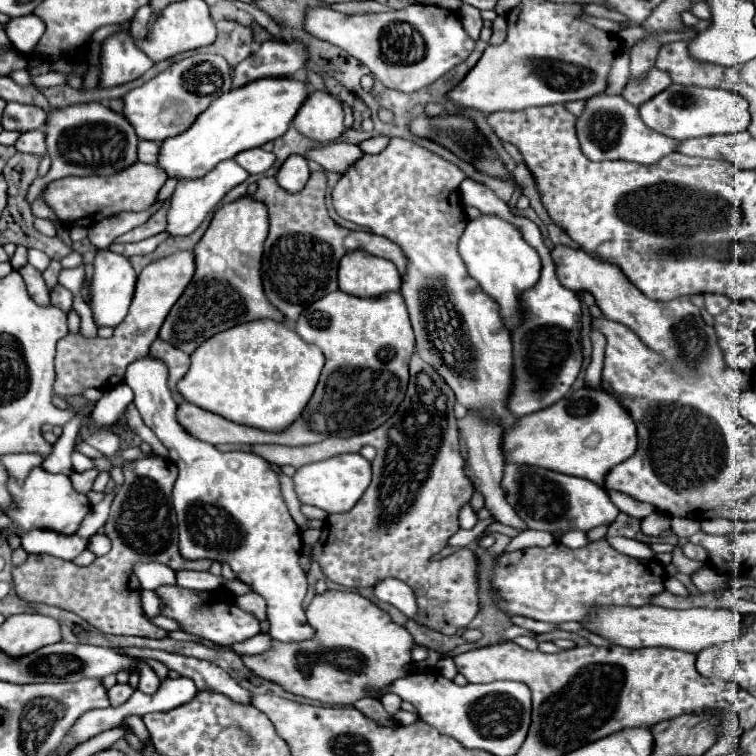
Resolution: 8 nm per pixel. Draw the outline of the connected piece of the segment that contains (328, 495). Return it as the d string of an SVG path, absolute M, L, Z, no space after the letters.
M345 453L299 467L293 475L293 481L301 503L315 505L327 513L347 513L353 509L353 505L359 501L359 497L371 483L371 463L359 453Z

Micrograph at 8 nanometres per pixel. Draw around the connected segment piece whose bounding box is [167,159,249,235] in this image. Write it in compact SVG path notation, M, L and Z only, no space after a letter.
M225 159L221 163L217 163L217 167L213 171L209 171L209 175L195 179L195 181L179 181L171 199L171 207L169 207L169 215L167 215L167 231L171 235L189 235L193 233L203 219L217 209L217 205L221 203L221 199L225 197L225 193L229 193L233 187L237 187L239 183L243 183L249 177L249 173L235 161L235 159Z

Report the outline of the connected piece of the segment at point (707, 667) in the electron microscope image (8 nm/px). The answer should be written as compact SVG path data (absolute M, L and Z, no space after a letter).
M701 651L697 654L697 668L703 675L711 675L711 667L713 667L713 657L709 655L709 651Z

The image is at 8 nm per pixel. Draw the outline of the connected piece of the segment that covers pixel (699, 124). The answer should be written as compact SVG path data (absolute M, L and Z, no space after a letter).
M671 85L669 89L661 91L649 103L645 101L639 109L641 119L655 131L669 135L673 139L691 139L703 135L721 135L721 133L739 133L745 131L749 125L749 111L747 101L737 93L725 89L701 89L701 87L685 87L685 85Z

